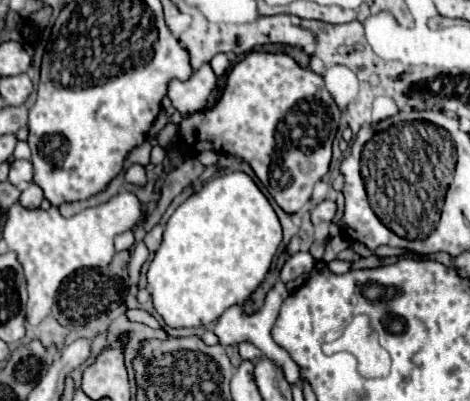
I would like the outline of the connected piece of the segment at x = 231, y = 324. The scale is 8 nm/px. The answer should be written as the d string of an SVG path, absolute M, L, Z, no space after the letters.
M278 281L278 283L268 291L268 295L266 295L266 299L264 299L264 305L262 305L256 313L250 313L250 315L248 315L248 313L244 313L242 305L232 305L232 307L230 307L228 311L224 311L222 317L218 319L218 323L216 323L216 327L214 327L214 333L218 335L220 345L238 345L238 343L242 343L242 341L254 343L254 345L262 351L262 355L274 359L278 365L284 367L284 375L286 375L288 383L300 385L300 383L302 383L302 379L300 379L300 367L292 361L292 357L286 353L286 349L282 349L282 347L272 339L272 335L270 335L272 325L274 325L274 321L276 321L276 317L278 317L278 311L280 311L280 303L282 303L286 297L288 297L288 291L286 291L284 283Z

